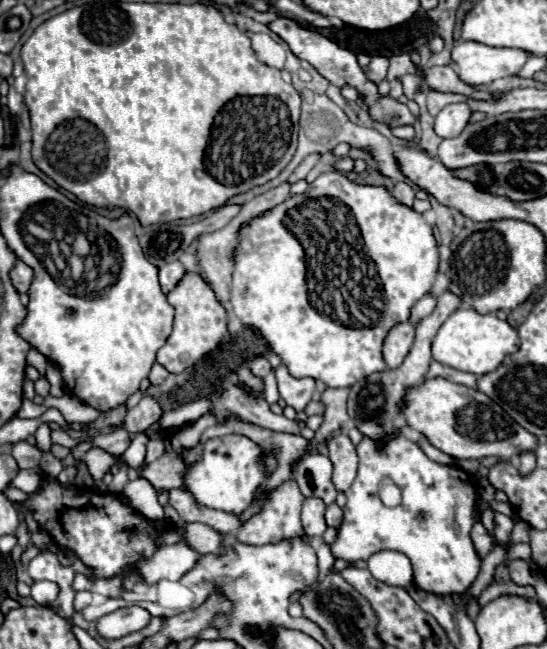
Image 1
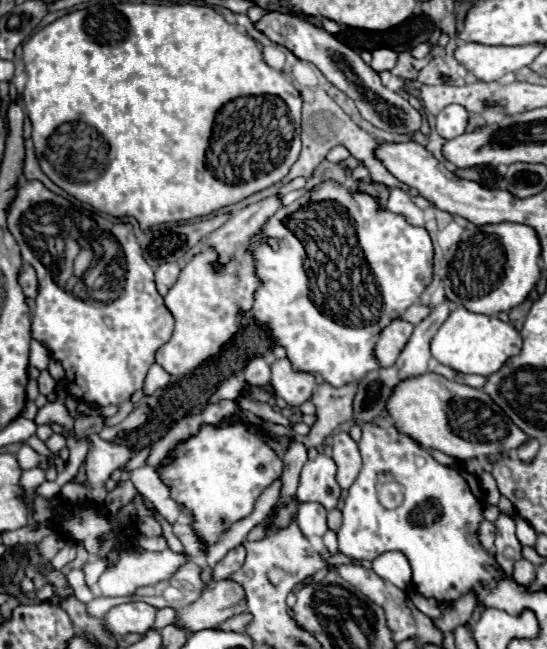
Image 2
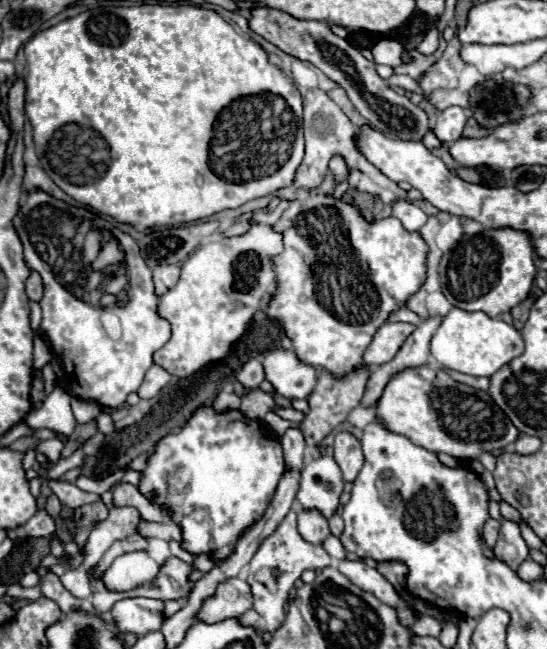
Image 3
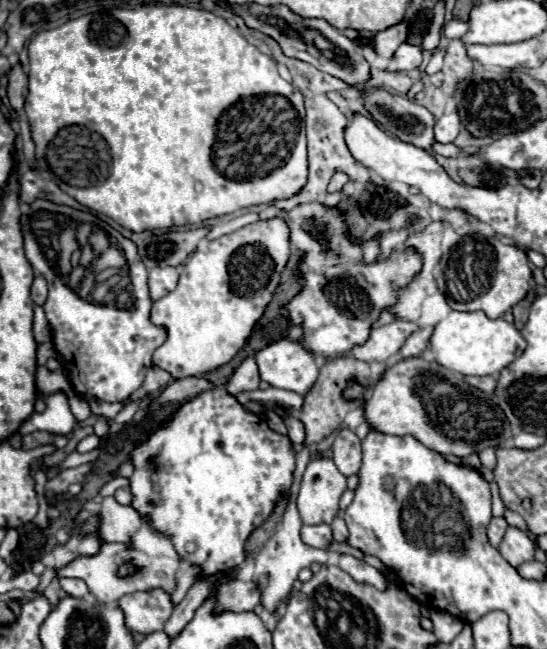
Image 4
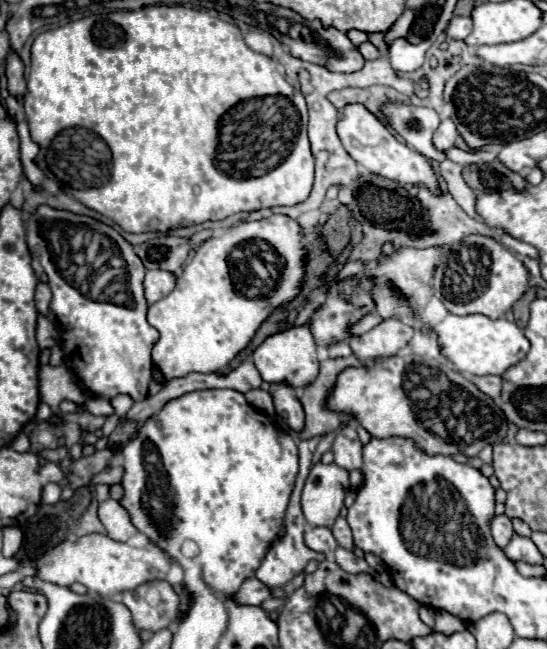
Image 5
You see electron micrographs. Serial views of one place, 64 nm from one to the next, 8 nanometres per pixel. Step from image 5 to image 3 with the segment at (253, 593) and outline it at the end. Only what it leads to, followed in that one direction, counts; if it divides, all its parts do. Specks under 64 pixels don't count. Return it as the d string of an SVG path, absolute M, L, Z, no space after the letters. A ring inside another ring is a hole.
M230 578L218 584L214 596L206 598L196 612L194 620L204 624L216 624L226 618L238 618L252 608L252 592L240 578Z

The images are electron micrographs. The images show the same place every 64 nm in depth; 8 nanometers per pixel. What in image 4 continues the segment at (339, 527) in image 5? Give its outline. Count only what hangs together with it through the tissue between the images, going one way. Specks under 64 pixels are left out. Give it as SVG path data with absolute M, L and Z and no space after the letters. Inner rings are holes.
M336 516L334 520L332 520L332 532L334 532L334 540L336 542L346 542L346 536L348 536L348 530L346 530L346 524L344 524L344 520L340 518L340 516Z

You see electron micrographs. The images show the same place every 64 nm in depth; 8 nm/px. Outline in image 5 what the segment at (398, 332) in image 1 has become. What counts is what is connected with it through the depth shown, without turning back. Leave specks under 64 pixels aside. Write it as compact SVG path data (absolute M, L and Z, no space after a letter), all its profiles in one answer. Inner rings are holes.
M384 320L370 332L352 338L348 344L360 360L384 360L398 354L414 336L414 328L402 320Z

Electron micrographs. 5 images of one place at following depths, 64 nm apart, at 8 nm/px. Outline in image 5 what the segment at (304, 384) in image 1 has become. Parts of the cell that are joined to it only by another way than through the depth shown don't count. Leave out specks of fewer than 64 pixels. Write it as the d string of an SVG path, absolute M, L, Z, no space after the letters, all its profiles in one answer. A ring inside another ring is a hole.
M308 324L294 326L290 330L278 332L274 336L268 336L252 354L252 360L268 384L288 384L296 390L312 384L318 376L318 358L316 358L316 344L312 340L312 334L308 332Z

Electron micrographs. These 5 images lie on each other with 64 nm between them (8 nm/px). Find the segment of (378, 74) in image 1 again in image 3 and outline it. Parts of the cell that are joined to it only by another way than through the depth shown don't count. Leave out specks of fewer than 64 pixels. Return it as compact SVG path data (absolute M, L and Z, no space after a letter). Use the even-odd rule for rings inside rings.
M382 38L374 48L374 64L388 64L392 68L402 64L402 44L394 38Z

